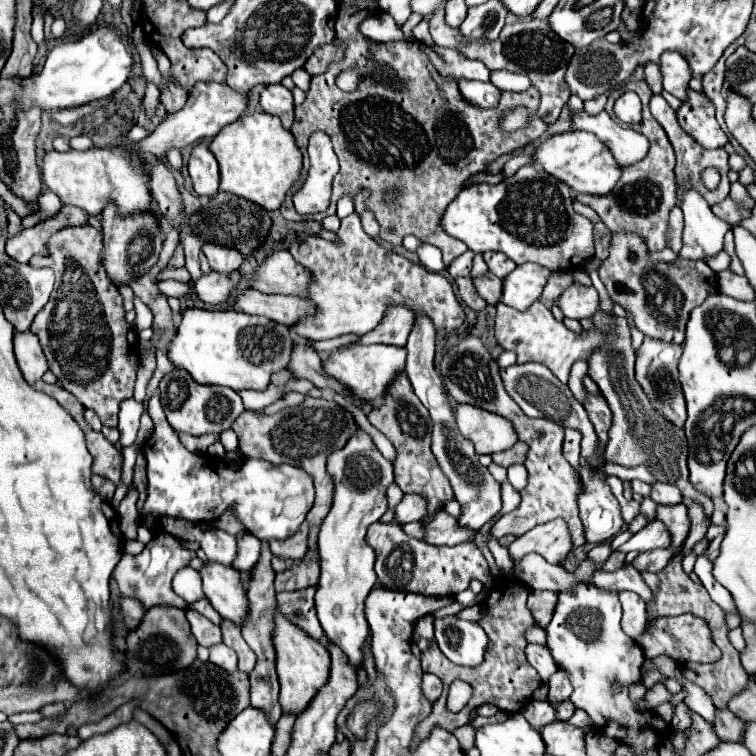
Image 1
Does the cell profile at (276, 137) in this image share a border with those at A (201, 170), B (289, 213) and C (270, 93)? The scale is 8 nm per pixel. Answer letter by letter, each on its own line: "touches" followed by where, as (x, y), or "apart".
A: touches (217, 164)
B: touches (284, 200)
C: touches (278, 119)

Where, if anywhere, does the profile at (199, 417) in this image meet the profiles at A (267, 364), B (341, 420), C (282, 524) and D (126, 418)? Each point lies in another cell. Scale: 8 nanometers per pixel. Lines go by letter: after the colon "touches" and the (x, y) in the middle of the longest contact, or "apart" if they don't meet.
A: touches (203, 383)
B: touches (235, 419)
C: touches (165, 415)
D: apart

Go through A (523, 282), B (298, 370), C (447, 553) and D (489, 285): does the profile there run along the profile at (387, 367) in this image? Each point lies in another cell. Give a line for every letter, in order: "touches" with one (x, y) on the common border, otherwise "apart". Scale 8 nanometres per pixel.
A: apart
B: touches (337, 381)
C: apart
D: apart

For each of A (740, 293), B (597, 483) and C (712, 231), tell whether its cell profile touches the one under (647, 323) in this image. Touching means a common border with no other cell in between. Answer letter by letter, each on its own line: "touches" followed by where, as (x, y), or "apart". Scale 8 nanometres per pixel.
A: touches (717, 283)
B: apart
C: touches (690, 259)

